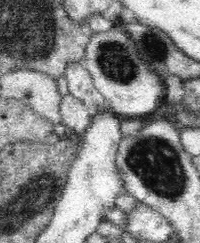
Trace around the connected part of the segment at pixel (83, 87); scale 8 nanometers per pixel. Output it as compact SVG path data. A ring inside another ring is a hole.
M84 63L68 64L65 79L69 93L84 102L84 106L88 108L92 117L107 109L105 99L95 87L92 76Z

